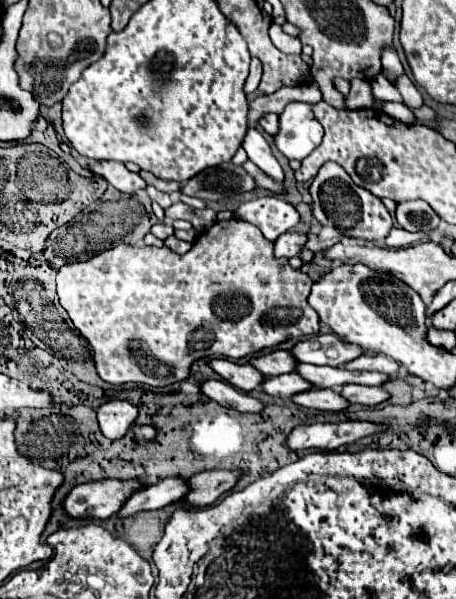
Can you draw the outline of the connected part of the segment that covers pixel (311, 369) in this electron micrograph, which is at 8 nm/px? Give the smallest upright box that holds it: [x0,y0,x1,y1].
[295,363,389,389]

